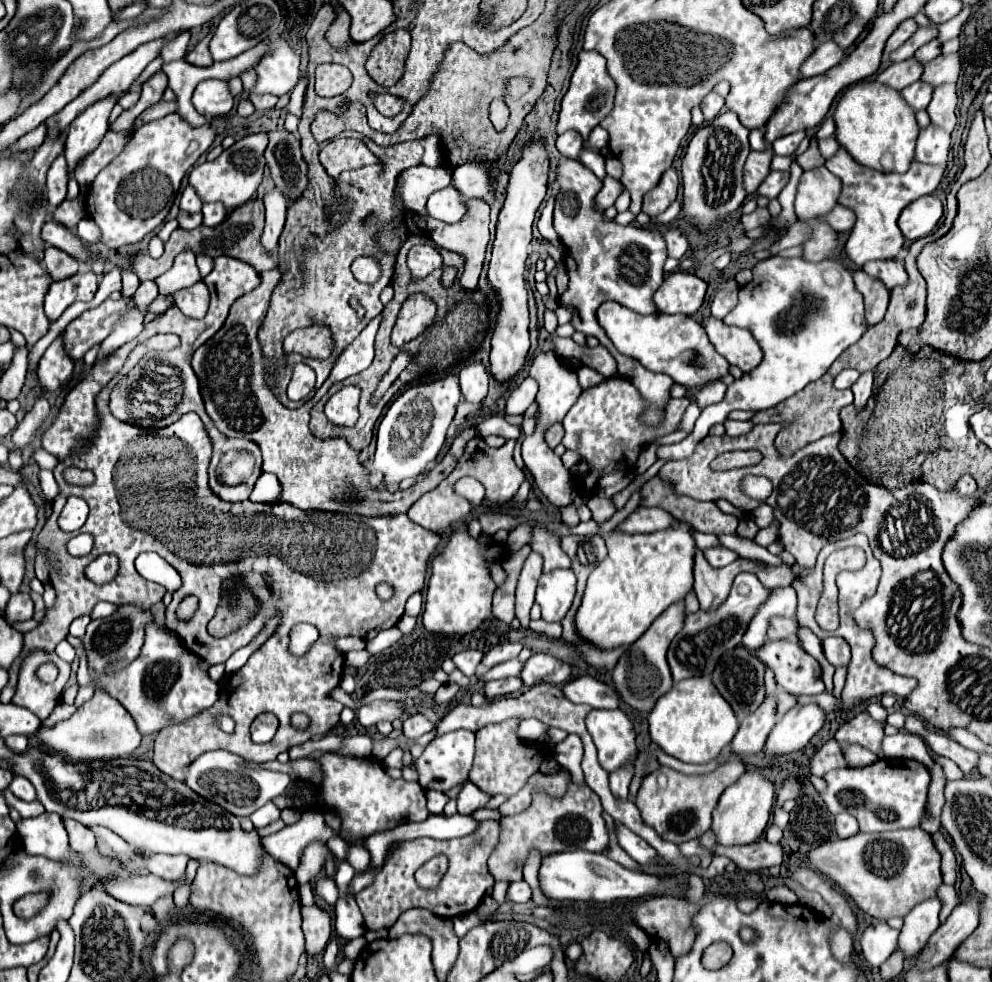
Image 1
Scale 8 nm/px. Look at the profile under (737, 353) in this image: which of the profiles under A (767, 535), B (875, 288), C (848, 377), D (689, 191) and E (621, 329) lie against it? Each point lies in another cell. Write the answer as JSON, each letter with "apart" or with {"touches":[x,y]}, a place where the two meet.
{"A":"apart","B":"apart","C":"apart","D":"apart","E":{"touches":[713,345]}}

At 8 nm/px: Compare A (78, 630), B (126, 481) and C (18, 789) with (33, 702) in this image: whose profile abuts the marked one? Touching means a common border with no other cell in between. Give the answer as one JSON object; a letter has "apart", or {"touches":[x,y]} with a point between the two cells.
{"A":"apart","B":{"touches":[40,650]},"C":"apart"}

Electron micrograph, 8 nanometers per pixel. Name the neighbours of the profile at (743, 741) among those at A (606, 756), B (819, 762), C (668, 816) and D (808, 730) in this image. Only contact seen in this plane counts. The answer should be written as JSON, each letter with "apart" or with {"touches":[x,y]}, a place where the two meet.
{"A":"apart","B":"apart","C":{"touches":[735,754]},"D":{"touches":[768,735]}}

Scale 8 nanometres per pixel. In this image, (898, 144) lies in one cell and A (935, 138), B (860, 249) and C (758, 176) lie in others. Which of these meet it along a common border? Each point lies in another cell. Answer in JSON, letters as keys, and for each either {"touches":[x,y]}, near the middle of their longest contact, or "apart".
{"A":{"touches":[915,143]},"B":{"touches":[872,167]},"C":"apart"}

